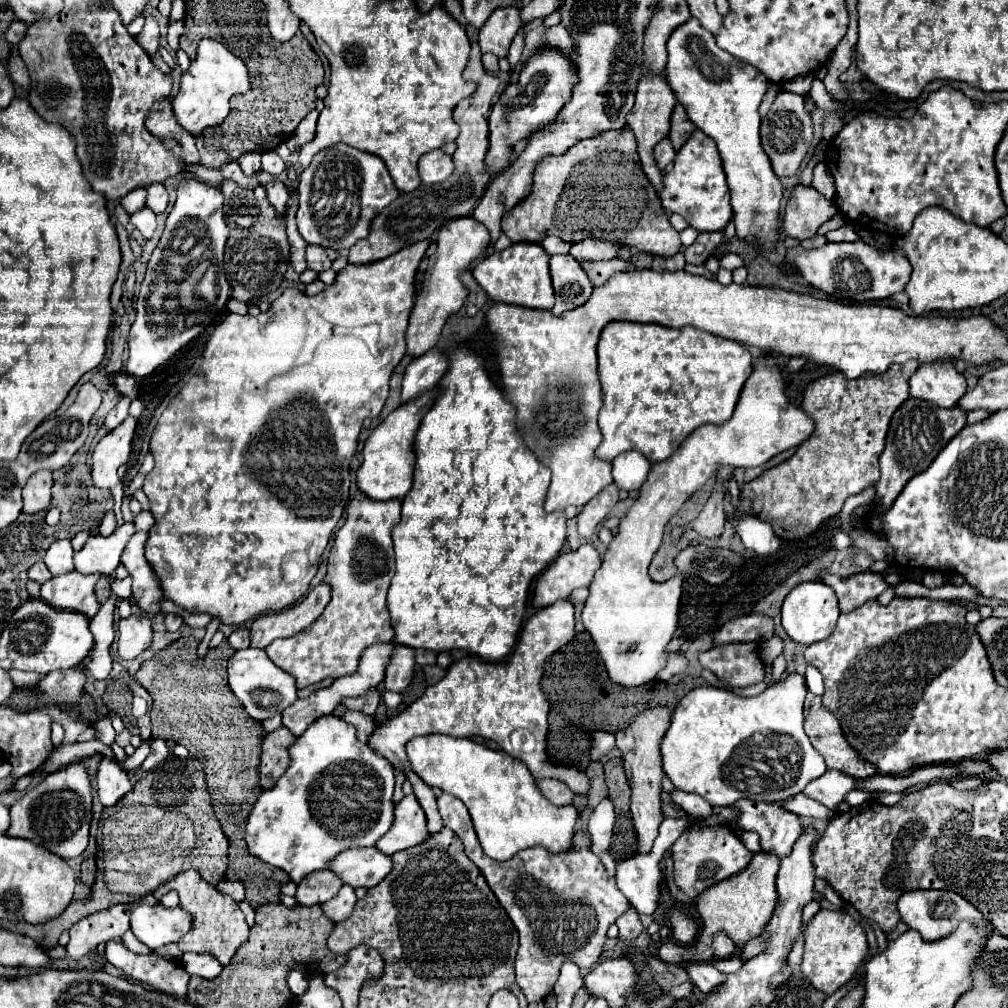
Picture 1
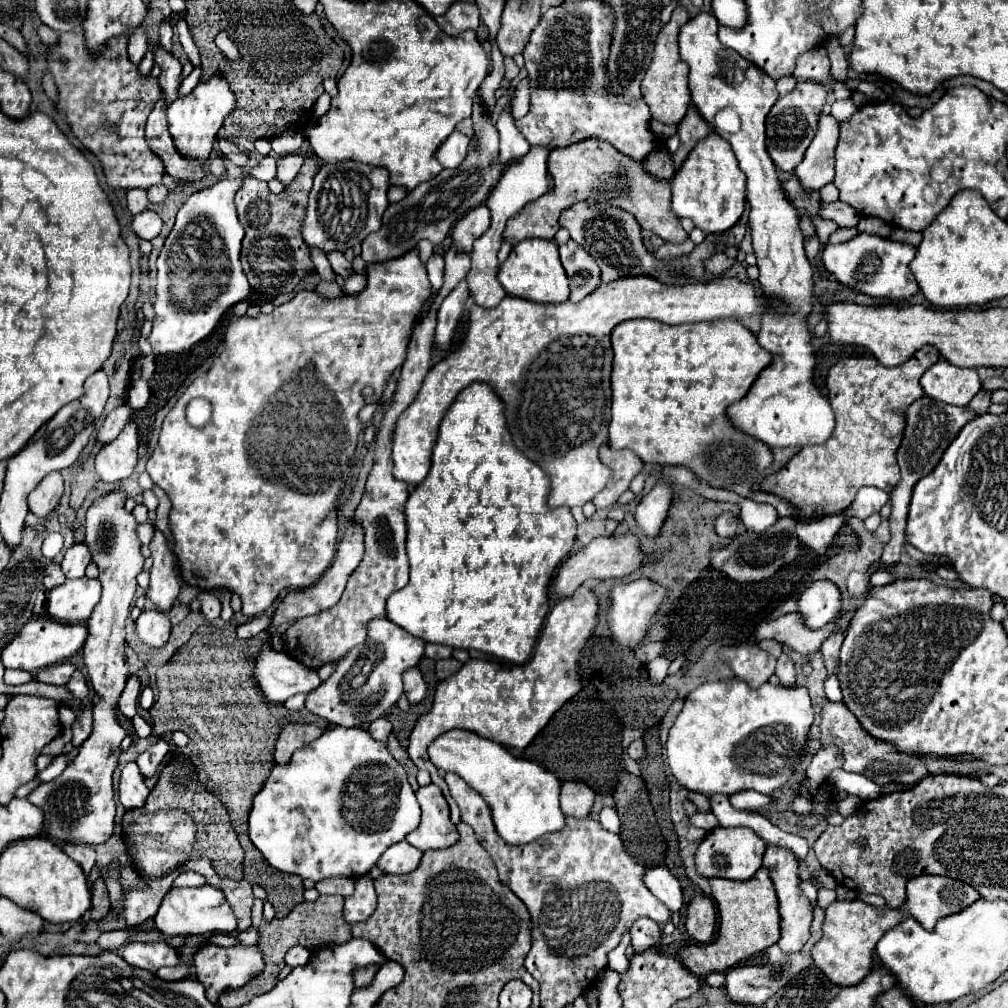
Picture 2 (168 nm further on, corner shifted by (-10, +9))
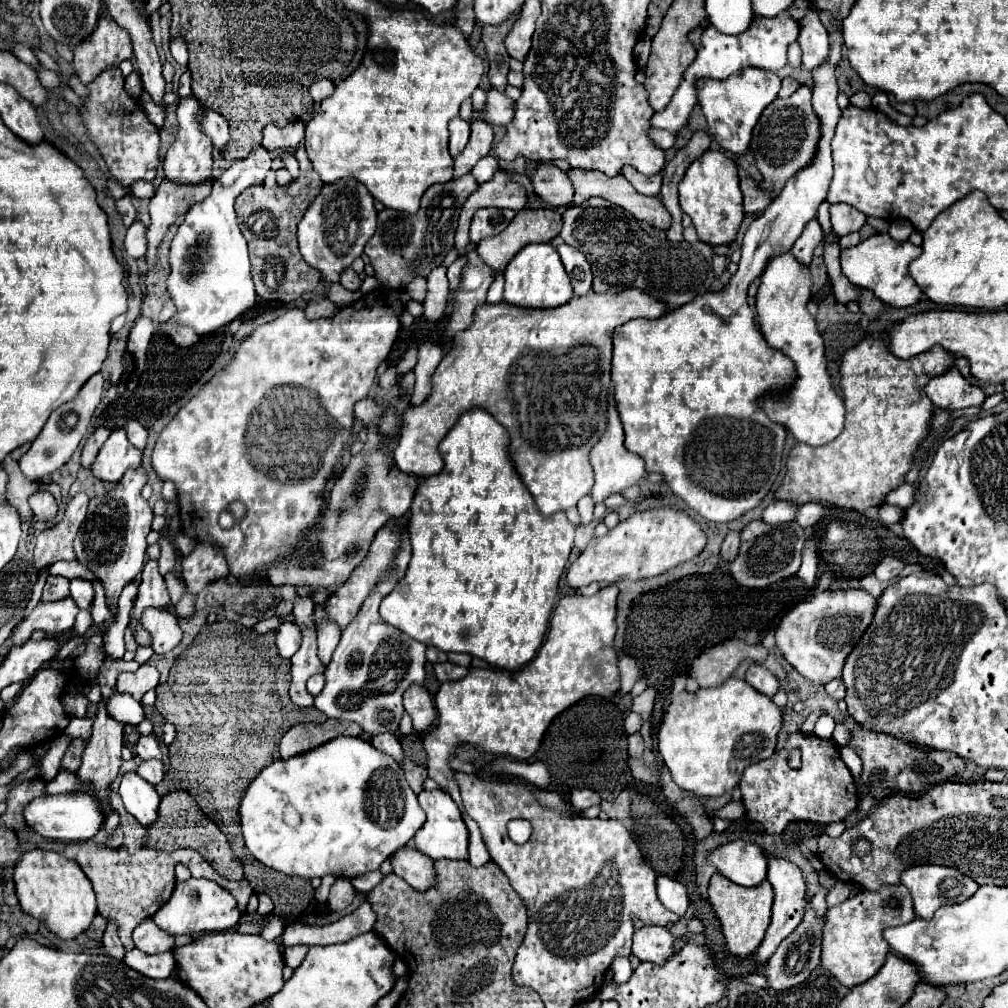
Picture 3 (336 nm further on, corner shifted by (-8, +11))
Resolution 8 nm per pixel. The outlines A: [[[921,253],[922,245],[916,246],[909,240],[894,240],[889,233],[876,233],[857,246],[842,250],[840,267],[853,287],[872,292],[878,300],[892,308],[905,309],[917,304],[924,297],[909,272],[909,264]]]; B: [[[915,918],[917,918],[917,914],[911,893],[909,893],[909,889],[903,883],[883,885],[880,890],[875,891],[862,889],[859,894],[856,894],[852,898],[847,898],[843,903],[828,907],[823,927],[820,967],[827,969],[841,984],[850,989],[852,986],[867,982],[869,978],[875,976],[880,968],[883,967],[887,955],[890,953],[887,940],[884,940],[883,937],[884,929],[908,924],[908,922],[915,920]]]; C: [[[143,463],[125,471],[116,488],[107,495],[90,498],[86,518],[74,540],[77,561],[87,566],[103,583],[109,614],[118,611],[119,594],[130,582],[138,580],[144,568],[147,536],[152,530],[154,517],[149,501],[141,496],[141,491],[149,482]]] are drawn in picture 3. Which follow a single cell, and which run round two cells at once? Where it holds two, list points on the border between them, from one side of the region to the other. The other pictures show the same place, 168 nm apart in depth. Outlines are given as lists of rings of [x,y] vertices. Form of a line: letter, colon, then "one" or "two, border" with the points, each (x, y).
A: one
B: one
C: one

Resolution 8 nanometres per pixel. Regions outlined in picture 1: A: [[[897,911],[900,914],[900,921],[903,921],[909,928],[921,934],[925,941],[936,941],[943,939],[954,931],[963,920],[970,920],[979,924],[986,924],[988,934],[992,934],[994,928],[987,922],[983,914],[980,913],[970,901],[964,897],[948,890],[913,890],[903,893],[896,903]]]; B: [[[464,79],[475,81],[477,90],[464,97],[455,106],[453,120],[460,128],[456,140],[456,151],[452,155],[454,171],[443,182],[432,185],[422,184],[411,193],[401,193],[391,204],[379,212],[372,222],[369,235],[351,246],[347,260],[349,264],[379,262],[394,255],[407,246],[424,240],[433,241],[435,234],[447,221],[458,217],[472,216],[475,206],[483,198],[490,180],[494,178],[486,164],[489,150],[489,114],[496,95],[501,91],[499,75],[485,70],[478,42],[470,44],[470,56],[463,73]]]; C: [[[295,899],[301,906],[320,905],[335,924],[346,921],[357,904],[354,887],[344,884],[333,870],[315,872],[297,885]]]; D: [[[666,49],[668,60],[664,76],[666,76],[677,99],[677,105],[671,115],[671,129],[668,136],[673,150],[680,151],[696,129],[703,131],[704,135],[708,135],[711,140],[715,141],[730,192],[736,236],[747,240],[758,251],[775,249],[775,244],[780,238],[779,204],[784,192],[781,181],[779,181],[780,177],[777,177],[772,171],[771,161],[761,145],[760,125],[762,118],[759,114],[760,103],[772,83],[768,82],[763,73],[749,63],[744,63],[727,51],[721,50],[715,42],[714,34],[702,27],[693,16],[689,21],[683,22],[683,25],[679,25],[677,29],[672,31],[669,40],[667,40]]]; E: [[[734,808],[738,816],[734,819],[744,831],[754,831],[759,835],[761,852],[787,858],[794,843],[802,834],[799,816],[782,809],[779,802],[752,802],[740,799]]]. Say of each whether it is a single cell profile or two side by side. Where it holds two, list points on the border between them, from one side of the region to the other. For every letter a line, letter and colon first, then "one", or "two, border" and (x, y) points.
A: one
B: one
C: two, border (344, 884), (333, 898), (329, 898), (320, 905)
D: two, border (678, 101), (688, 118), (697, 128)
E: one

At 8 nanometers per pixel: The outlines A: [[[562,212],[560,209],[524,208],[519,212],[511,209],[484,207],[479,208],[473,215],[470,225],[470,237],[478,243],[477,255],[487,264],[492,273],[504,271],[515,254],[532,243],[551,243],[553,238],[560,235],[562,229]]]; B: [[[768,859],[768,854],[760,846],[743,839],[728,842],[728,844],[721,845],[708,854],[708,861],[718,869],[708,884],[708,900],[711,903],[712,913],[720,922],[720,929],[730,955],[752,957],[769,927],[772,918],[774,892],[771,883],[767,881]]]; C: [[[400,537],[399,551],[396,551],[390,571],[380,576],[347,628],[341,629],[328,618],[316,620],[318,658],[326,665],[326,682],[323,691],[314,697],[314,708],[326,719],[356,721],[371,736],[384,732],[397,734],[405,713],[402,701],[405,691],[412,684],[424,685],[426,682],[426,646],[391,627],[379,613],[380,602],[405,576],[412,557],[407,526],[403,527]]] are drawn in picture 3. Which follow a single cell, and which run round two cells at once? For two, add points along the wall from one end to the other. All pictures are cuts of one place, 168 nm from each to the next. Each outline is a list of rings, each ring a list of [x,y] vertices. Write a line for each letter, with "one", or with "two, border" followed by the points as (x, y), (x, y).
A: two, border (517, 212), (500, 232), (481, 237), (478, 242)
B: two, border (718, 872), (734, 883), (746, 887), (757, 885), (766, 879)
C: two, border (343, 629), (338, 643), (332, 652), (332, 656), (326, 665)

